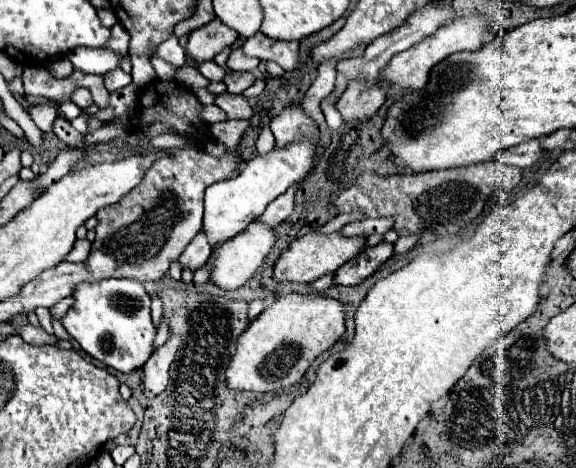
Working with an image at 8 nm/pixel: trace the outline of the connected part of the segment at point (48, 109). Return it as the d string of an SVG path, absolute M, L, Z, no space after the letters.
M35 104L35 106L31 106L27 112L29 112L31 120L37 124L37 128L41 128L43 132L45 132L45 130L51 130L53 118L57 116L55 106L47 106L47 104Z

